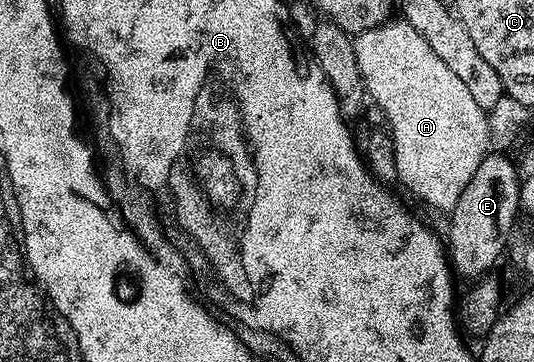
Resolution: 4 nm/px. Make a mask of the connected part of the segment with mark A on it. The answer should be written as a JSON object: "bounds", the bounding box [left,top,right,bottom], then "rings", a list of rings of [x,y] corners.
{"bounds":[353,19,481,211],"rings":[[[391,19],[382,25],[366,29],[363,33],[357,34],[353,38],[353,42],[359,71],[362,73],[362,84],[368,90],[369,100],[371,102],[374,100],[386,112],[386,117],[390,120],[388,132],[395,147],[397,180],[400,185],[403,185],[408,192],[415,193],[424,204],[431,205],[434,209],[443,209],[443,211],[454,209],[456,199],[460,199],[464,187],[468,187],[468,179],[472,179],[470,174],[470,113],[478,113],[481,109],[480,103],[476,103],[476,99],[472,99],[468,87],[464,87],[464,82],[440,60],[440,55],[436,55],[436,51],[432,51],[432,47],[428,47],[428,42],[420,35],[420,31],[416,31],[416,27],[412,27],[404,20]]]}

